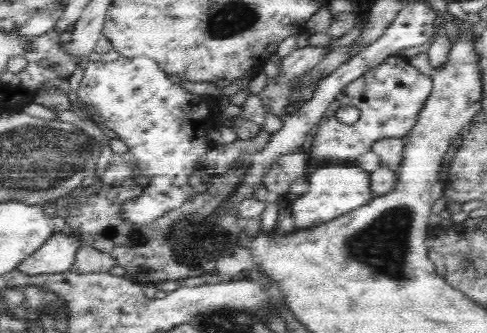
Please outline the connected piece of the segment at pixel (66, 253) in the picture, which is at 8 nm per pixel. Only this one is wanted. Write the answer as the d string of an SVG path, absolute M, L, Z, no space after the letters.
M56 233L42 248L20 262L16 270L31 276L70 270L79 243L71 233Z

